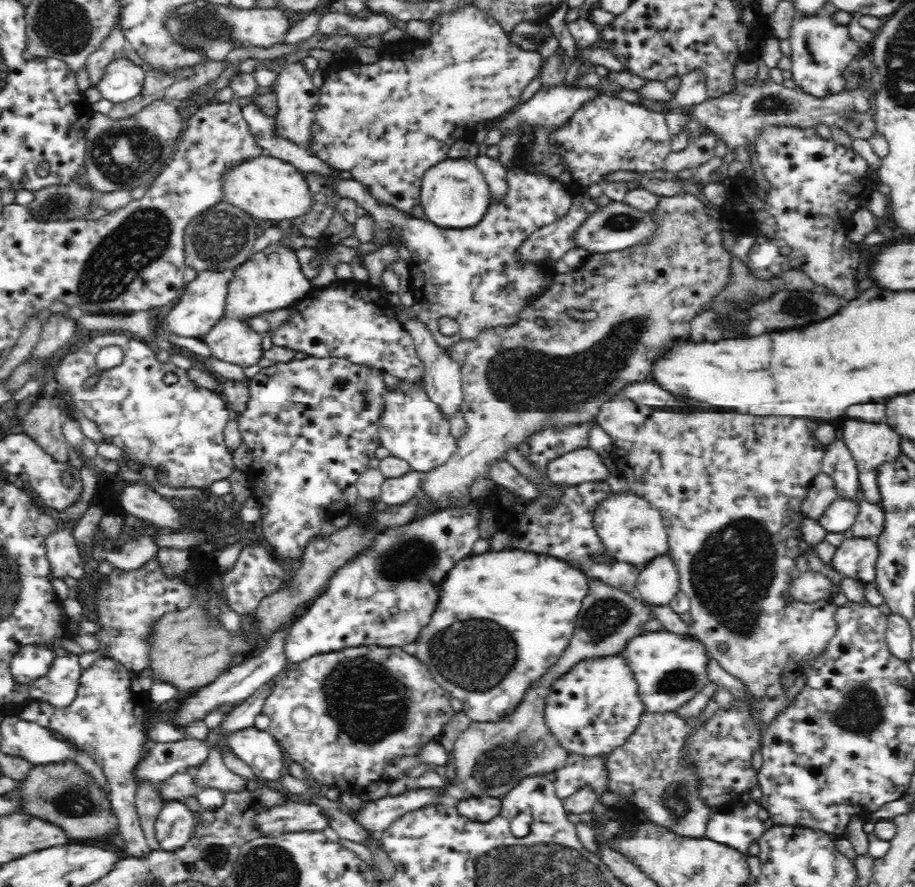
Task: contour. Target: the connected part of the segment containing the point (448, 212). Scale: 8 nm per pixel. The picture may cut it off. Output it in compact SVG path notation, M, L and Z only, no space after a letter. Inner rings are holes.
M467 158L443 159L435 163L434 166L427 167L420 182L418 190L419 204L424 209L424 218L435 225L460 229L474 226L482 218L482 214L486 212L486 206L488 200L490 200L489 184L486 182L485 175L476 166L474 160L468 160Z

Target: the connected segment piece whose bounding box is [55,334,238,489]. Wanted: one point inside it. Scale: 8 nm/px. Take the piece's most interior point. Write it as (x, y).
(179, 427)

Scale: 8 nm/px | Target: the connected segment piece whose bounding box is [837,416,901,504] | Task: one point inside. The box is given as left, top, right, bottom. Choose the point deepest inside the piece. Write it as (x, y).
(870, 443)

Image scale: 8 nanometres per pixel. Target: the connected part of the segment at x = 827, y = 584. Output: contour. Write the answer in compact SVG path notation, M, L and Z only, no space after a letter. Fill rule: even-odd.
M809 568L794 579L792 591L794 598L815 602L820 598L831 597L830 591L836 587L828 576Z

